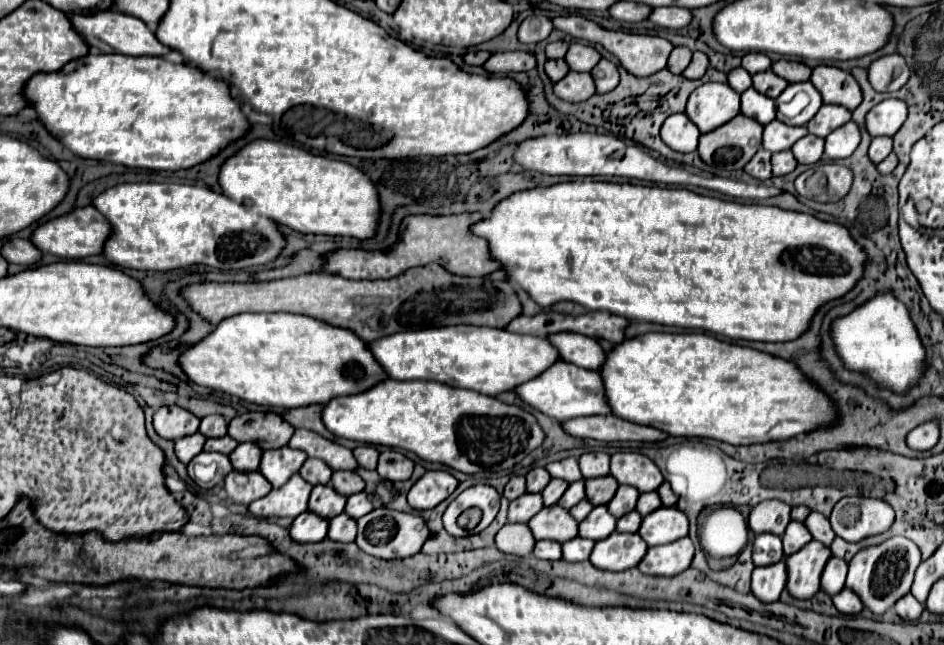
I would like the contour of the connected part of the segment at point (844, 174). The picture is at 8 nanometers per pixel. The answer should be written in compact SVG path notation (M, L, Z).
M827 163L801 173L795 181L795 189L799 195L807 199L815 199L821 203L835 203L847 195L851 183L853 175L849 167Z

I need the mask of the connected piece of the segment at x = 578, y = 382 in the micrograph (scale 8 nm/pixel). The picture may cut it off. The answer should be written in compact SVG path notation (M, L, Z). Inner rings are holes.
M565 361L555 363L539 377L523 383L517 389L517 395L531 407L539 409L541 413L545 413L557 421L569 421L575 417L609 415L611 413L611 407L607 407L607 399L603 399L603 379L599 379L599 373L565 363Z

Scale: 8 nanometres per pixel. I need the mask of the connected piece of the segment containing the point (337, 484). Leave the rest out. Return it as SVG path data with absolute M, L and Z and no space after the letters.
M335 471L331 477L331 485L337 493L341 493L345 497L361 493L365 489L363 479L355 471Z

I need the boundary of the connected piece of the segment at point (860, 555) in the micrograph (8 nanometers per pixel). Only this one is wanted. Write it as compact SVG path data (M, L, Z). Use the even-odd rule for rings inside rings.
M889 537L881 545L865 547L857 551L857 555L849 561L849 575L847 575L847 587L855 591L863 605L869 607L875 615L883 615L887 609L895 605L897 599L909 593L913 583L913 573L921 563L919 547L911 543L907 537Z

